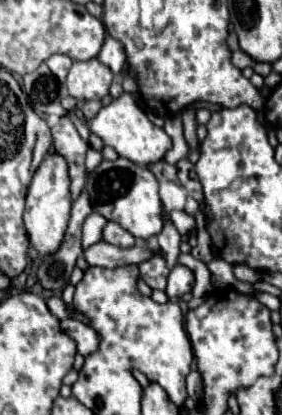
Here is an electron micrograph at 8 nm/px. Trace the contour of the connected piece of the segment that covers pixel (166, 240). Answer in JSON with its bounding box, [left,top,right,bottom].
[157,209,181,267]

